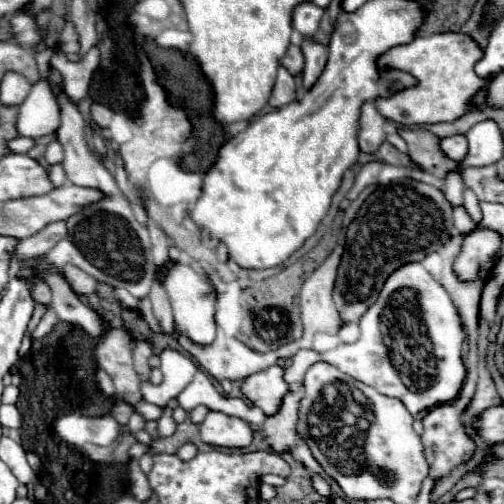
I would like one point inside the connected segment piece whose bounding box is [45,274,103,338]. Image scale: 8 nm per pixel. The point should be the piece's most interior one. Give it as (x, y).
(65, 303)

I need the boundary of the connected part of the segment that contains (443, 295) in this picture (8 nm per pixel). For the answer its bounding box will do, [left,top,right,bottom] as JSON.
[285,262,467,416]

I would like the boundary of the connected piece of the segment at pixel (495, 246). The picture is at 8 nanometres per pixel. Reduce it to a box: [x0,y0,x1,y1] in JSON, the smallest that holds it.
[453,228,503,282]

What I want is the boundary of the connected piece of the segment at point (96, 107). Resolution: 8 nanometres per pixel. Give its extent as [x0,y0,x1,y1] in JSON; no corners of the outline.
[91,104,113,128]

